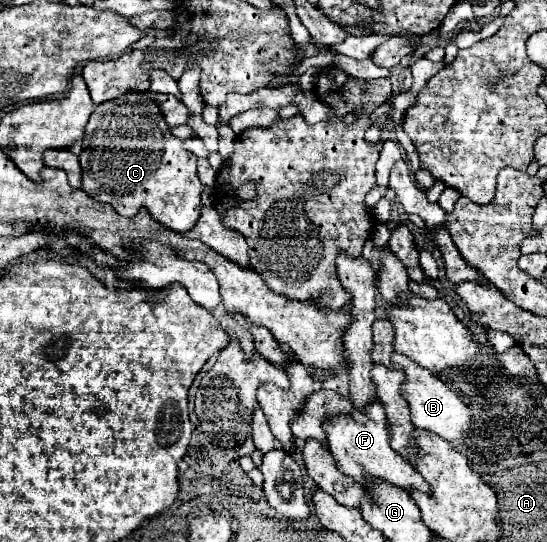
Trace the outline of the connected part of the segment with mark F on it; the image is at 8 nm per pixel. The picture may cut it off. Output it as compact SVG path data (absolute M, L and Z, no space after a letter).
M380 402L368 406L366 410L352 410L352 416L336 416L336 420L324 424L326 436L328 436L328 450L332 452L340 472L362 484L366 490L372 488L372 482L368 480L378 478L384 480L396 488L404 490L418 490L430 496L430 488L424 482L424 478L414 470L414 466L406 460L402 460L392 448L390 448L390 432L388 432L388 418L384 416L384 408L380 408Z

